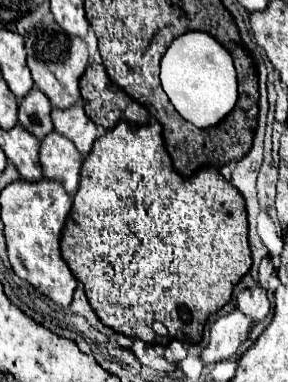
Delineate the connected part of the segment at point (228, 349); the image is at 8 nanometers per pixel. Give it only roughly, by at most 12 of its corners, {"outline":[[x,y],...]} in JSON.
{"outline":[[238,310],[210,326],[204,366],[232,358],[248,338],[250,318]]}

